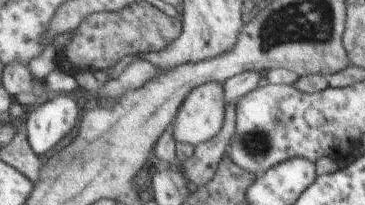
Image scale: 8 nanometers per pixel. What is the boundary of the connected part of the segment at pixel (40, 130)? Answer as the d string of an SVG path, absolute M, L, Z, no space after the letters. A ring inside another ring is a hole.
M54 94L32 104L26 122L29 143L39 156L59 145L79 123L79 106L71 96Z

